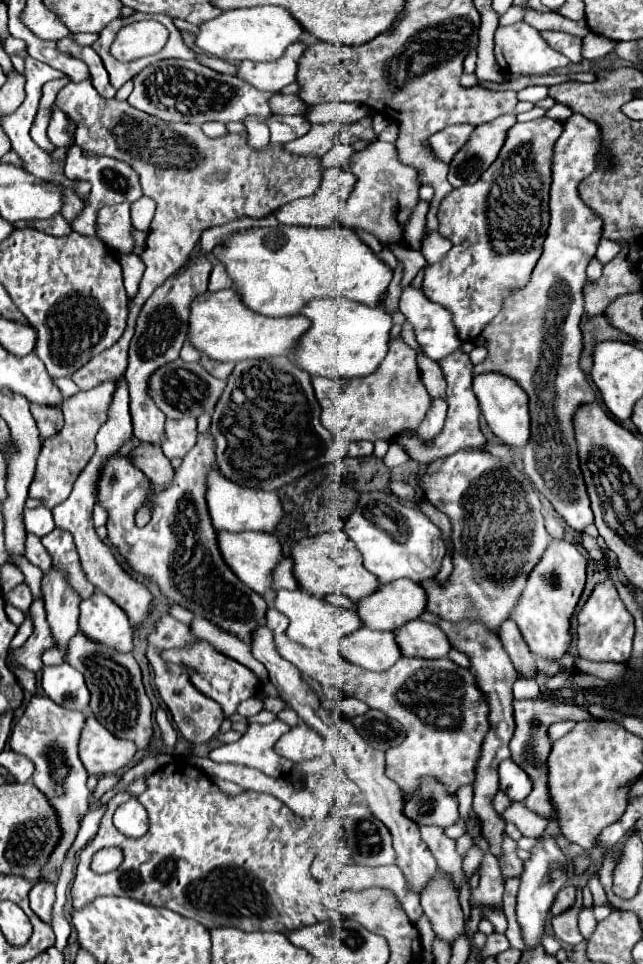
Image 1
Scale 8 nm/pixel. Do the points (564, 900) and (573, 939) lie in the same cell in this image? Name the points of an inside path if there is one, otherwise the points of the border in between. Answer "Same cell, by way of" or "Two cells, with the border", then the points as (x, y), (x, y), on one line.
Two cells, with the border (552, 917), (563, 914), (565, 911), (572, 909), (573, 903), (576, 903), (577, 888)

